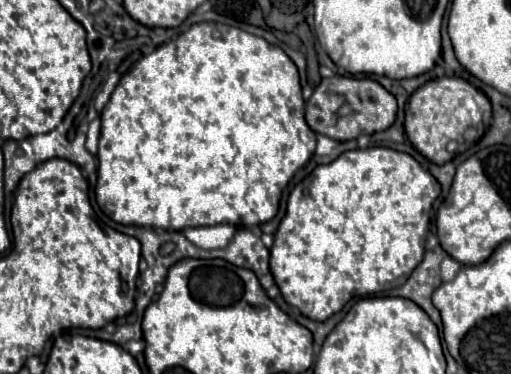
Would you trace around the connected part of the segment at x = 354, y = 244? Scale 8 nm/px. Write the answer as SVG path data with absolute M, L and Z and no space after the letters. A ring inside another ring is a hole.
M366 148L366 150L348 150L344 154L340 154L334 162L330 164L320 164L310 176L306 176L300 184L294 186L290 198L288 198L288 210L286 216L282 218L276 234L274 234L274 244L270 248L270 270L272 276L284 296L284 300L290 306L296 306L304 316L308 316L310 320L328 320L332 314L340 312L344 308L344 304L354 298L354 296L368 296L368 294L376 294L376 292L384 292L396 286L402 286L408 280L408 274L412 274L412 270L422 262L424 256L424 244L426 244L426 234L428 234L428 226L430 226L430 210L432 210L432 202L438 198L440 194L440 184L436 182L436 178L424 170L410 154L392 150L392 148Z

